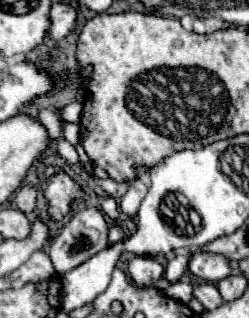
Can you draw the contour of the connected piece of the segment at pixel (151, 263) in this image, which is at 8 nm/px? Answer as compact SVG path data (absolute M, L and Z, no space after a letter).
M134 257L128 263L128 273L138 287L152 287L164 275L164 267L152 257Z

